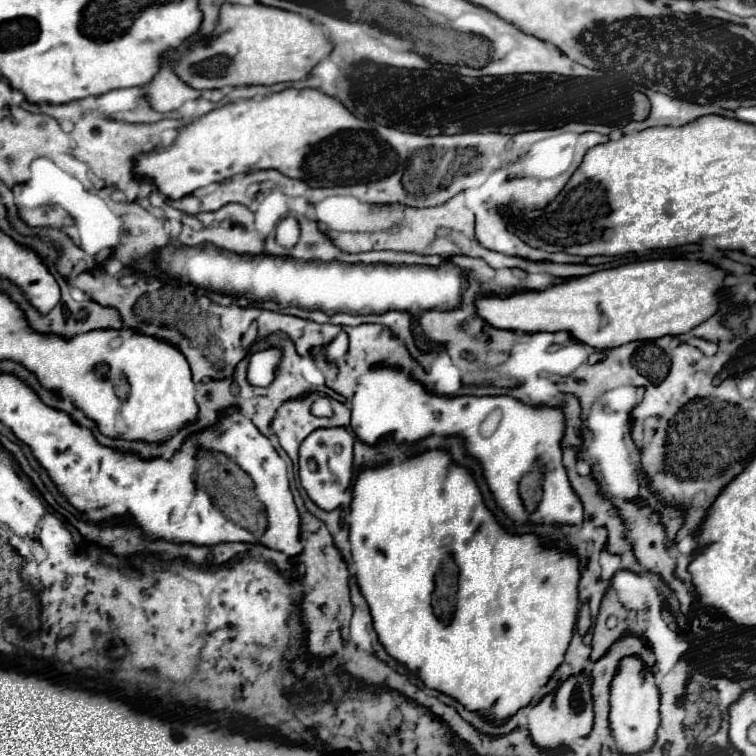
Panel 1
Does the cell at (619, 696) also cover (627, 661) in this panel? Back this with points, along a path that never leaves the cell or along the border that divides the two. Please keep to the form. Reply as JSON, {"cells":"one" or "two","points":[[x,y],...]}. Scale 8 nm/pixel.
{"cells":"one","points":[[625,679]]}

